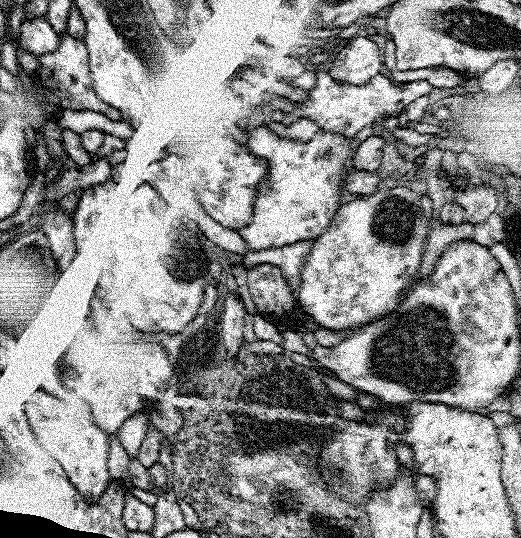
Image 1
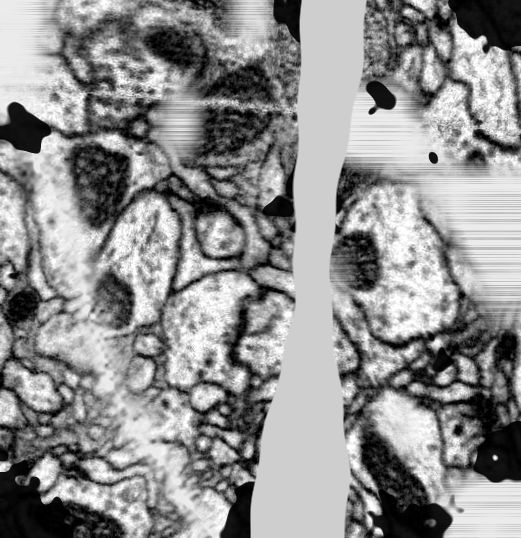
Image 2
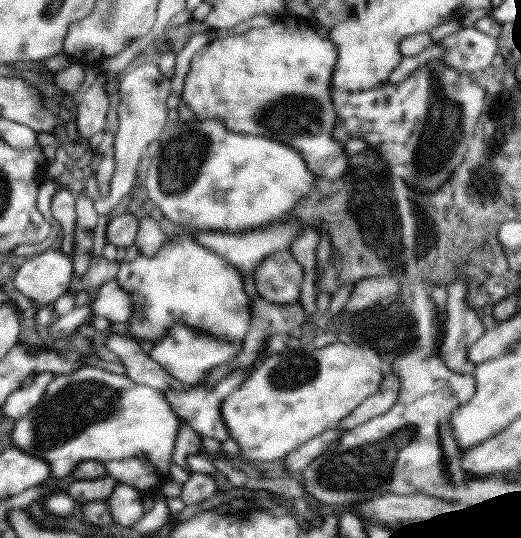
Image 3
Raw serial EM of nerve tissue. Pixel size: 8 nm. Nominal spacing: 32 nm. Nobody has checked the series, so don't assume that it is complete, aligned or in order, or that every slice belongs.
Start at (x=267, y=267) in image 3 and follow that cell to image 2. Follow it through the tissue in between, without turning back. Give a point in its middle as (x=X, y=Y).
(x=218, y=235)

